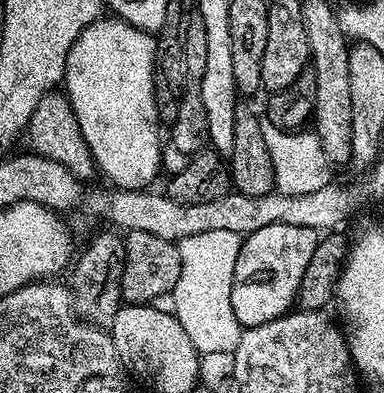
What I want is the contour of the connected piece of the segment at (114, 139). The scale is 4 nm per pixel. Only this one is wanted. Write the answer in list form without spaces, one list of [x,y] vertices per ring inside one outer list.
[[[97,17],[93,19],[88,27],[82,29],[82,33],[74,41],[74,45],[68,54],[68,64],[64,70],[62,83],[63,86],[68,86],[66,88],[68,100],[72,102],[76,120],[82,129],[82,137],[88,142],[88,147],[92,150],[92,158],[99,174],[101,171],[112,182],[111,186],[113,188],[122,191],[142,191],[153,186],[152,182],[155,181],[156,174],[160,171],[160,130],[162,130],[162,124],[160,122],[160,115],[156,111],[156,89],[158,86],[156,79],[156,43],[152,40],[155,38],[141,27],[130,25],[125,19],[119,17],[111,18],[103,19],[103,17]]]

